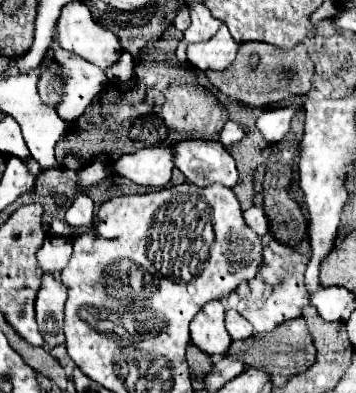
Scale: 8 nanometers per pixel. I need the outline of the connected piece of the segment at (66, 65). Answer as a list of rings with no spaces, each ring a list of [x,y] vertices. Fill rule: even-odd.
[[[57,48],[54,58],[63,84],[63,96],[55,110],[63,122],[75,122],[91,100],[109,84],[109,80],[99,66],[85,62],[85,58],[77,54]]]

